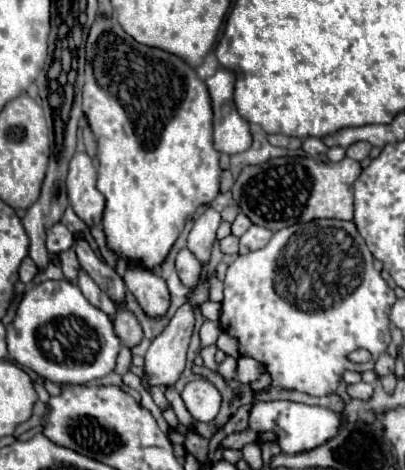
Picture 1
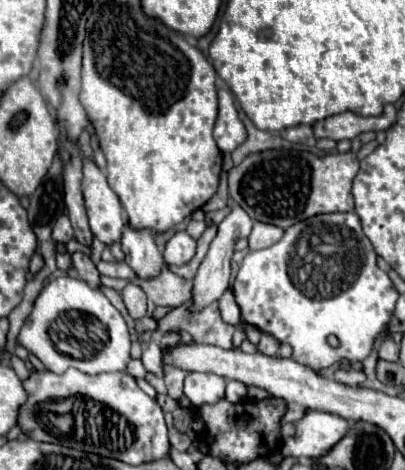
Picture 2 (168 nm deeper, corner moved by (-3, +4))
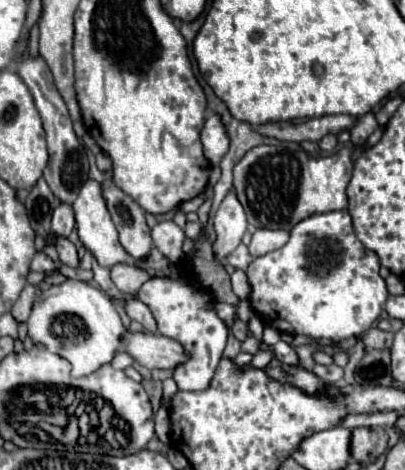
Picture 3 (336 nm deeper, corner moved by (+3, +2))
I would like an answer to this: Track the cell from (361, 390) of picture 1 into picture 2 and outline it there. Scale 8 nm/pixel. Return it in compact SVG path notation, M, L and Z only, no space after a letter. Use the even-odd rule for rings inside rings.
M338 370L334 374L336 382L342 382L342 384L348 384L348 386L358 386L366 380L366 374L362 370Z

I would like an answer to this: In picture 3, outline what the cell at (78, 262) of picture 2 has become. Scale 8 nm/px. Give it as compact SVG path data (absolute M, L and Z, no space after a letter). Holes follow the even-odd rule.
M56 236L56 250L58 250L58 256L60 256L60 262L62 262L62 264L72 266L72 268L78 266L76 246L74 246L68 238L64 238L64 236Z

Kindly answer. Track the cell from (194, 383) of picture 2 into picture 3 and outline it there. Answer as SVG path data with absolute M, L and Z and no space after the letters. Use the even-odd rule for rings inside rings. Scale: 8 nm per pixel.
M182 266L176 278L162 278L162 276L150 278L148 282L140 286L136 296L150 308L158 324L158 334L174 338L186 350L186 356L188 356L186 362L174 368L174 380L178 388L190 390L190 392L206 390L222 358L226 338L228 338L228 326L220 320L220 316L214 310L214 294L202 284L194 282L194 278L190 278L188 270Z

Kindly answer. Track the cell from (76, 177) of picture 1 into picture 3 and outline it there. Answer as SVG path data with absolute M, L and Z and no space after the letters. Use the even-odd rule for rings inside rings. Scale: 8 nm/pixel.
M88 180L82 186L82 190L80 190L78 198L74 200L72 208L74 208L74 214L76 214L76 230L78 230L80 242L94 254L94 258L98 260L100 266L112 268L118 262L136 264L136 260L130 258L130 254L126 254L126 250L122 250L122 244L118 242L118 232L116 232L116 226L114 226L108 210L106 210L106 202L102 198L102 188L100 188L98 182Z

